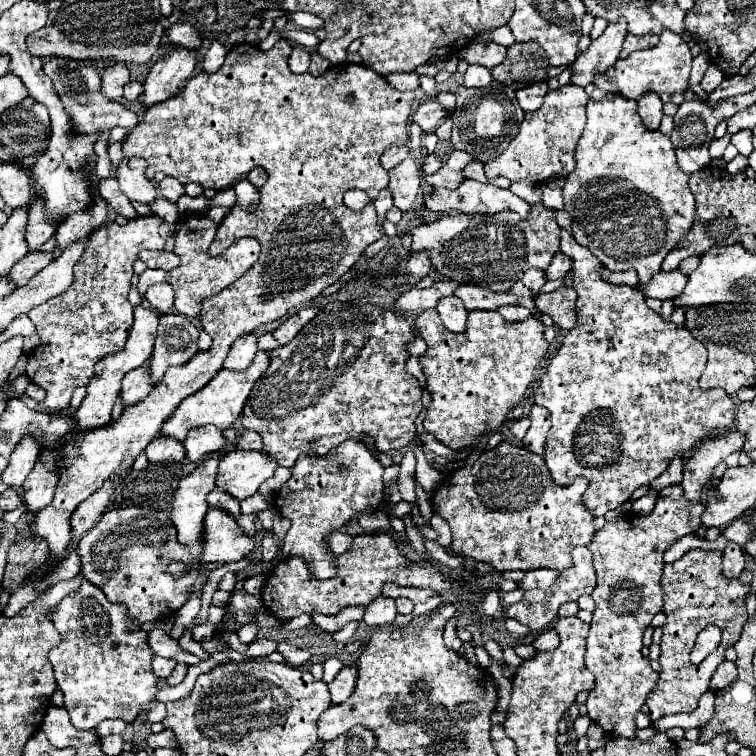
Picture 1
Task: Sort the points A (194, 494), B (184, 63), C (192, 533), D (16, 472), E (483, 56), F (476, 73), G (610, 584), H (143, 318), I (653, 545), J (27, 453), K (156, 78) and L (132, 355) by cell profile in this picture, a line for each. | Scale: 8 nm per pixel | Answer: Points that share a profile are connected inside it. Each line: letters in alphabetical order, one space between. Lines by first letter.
A C
B K
D J
E
F
G I
H L

